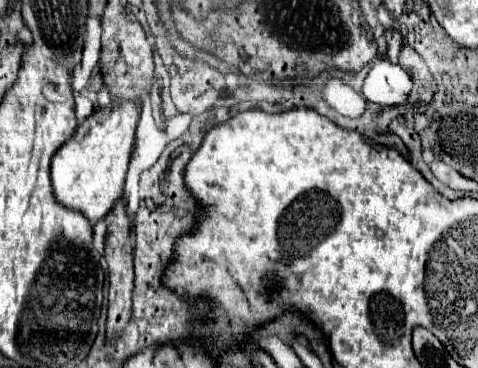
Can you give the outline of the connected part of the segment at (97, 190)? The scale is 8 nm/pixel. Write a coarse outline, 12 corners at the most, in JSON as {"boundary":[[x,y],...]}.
{"boundary":[[140,106],[98,108],[52,158],[58,204],[92,224],[114,208]]}

